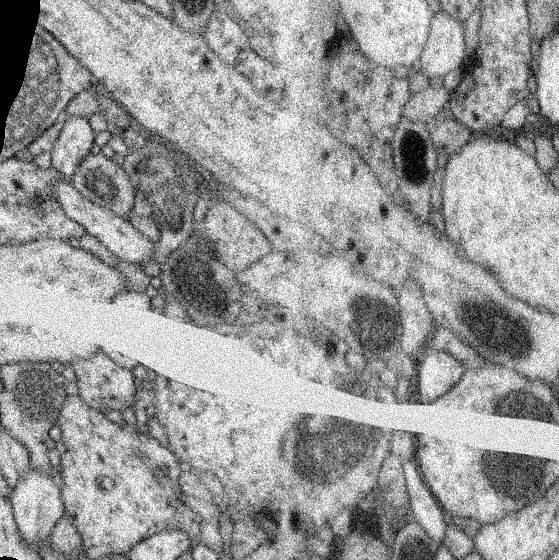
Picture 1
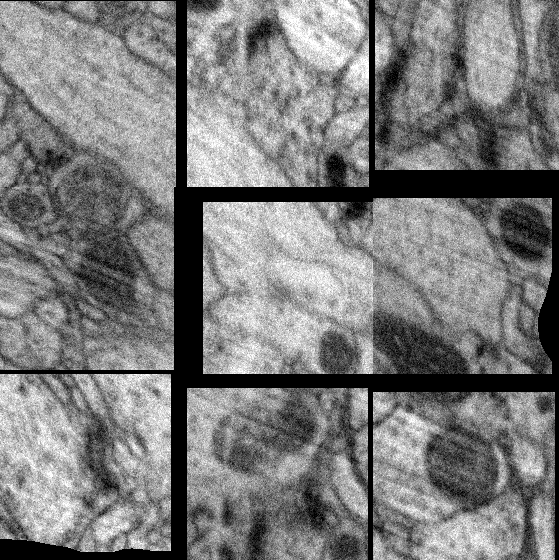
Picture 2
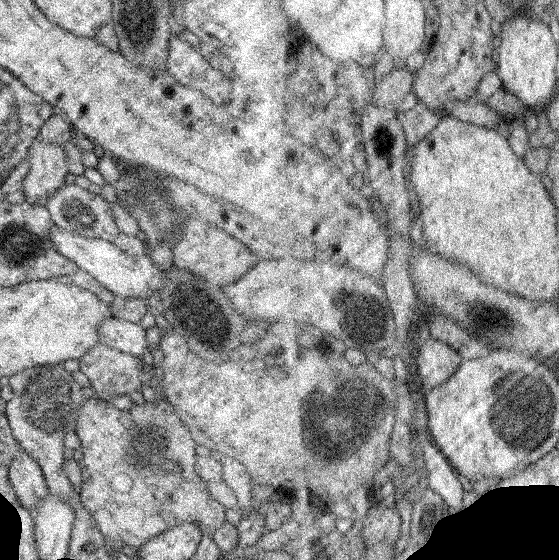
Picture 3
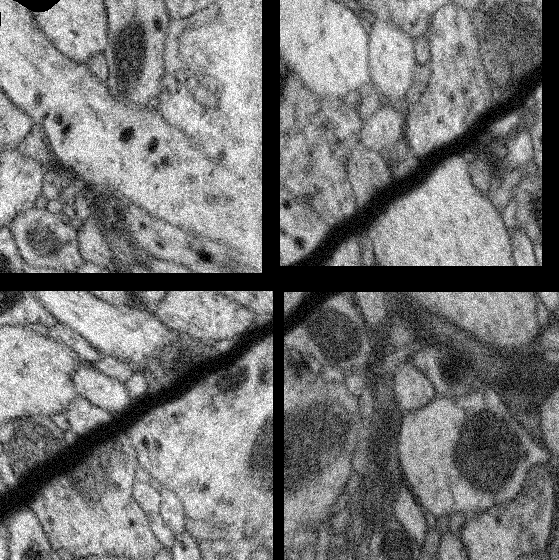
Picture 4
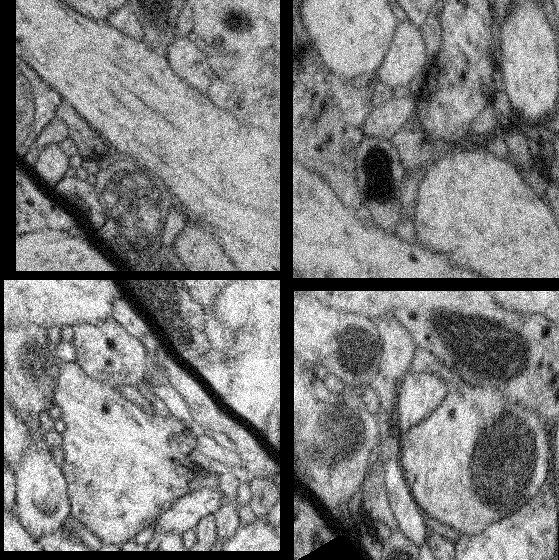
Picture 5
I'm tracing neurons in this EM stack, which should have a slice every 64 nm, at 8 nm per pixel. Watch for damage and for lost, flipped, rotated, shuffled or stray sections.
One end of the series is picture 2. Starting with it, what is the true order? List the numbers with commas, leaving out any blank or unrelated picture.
2, 5, 1, 3, 4

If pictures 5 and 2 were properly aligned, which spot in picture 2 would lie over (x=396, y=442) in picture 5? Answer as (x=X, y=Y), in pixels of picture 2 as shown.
(x=348, y=437)

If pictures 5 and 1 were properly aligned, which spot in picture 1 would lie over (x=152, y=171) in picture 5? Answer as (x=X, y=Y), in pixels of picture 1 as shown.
(x=184, y=148)

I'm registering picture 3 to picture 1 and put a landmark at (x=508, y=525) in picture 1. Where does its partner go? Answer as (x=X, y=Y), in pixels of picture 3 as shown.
(x=524, y=478)

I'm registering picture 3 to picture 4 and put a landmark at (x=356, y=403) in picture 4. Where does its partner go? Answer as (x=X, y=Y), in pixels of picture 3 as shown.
(x=385, y=386)

